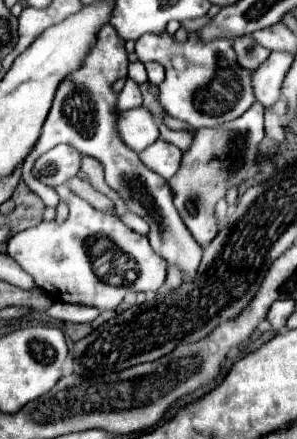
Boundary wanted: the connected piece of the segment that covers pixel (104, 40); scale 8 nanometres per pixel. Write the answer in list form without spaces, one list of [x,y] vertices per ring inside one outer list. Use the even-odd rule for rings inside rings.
[[[111,24],[103,26],[97,38],[95,48],[91,50],[91,56],[87,56],[83,68],[79,68],[75,74],[67,78],[69,84],[61,84],[51,112],[43,124],[43,132],[39,138],[39,144],[31,150],[31,156],[27,156],[29,162],[35,162],[39,154],[47,152],[59,142],[71,144],[77,148],[81,154],[97,158],[103,168],[105,168],[105,182],[125,200],[127,208],[135,214],[139,214],[147,224],[151,226],[149,230],[149,242],[153,250],[165,258],[165,262],[173,268],[177,268],[183,274],[183,282],[193,280],[197,276],[197,268],[201,262],[203,248],[195,242],[187,226],[183,224],[179,212],[173,206],[173,196],[167,186],[167,182],[151,172],[149,168],[143,166],[139,160],[137,152],[133,152],[129,146],[123,144],[117,132],[117,114],[115,114],[115,100],[117,94],[111,92],[111,86],[115,80],[127,76],[127,50],[125,50],[125,40],[117,36],[115,28]],[[65,96],[71,100],[73,96],[81,98],[85,106],[65,106]]]

